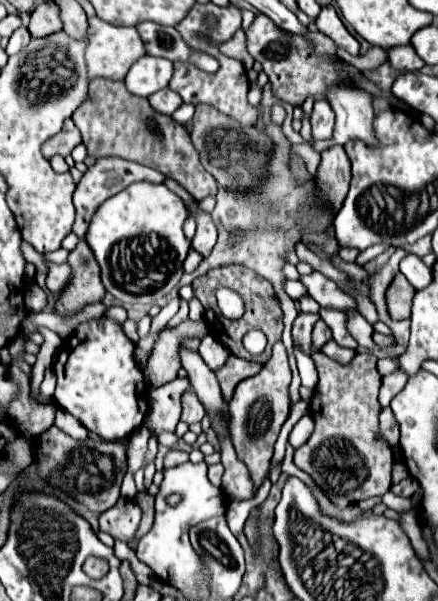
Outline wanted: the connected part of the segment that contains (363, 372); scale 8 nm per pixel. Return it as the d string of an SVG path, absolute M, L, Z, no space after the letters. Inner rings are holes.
M314 351L318 385L310 403L310 417L316 423L312 437L294 453L294 463L306 471L338 507L348 507L360 499L384 495L390 489L390 471L394 463L392 447L382 439L378 427L378 391L382 377L376 371L376 357L356 353L348 365L328 359Z

